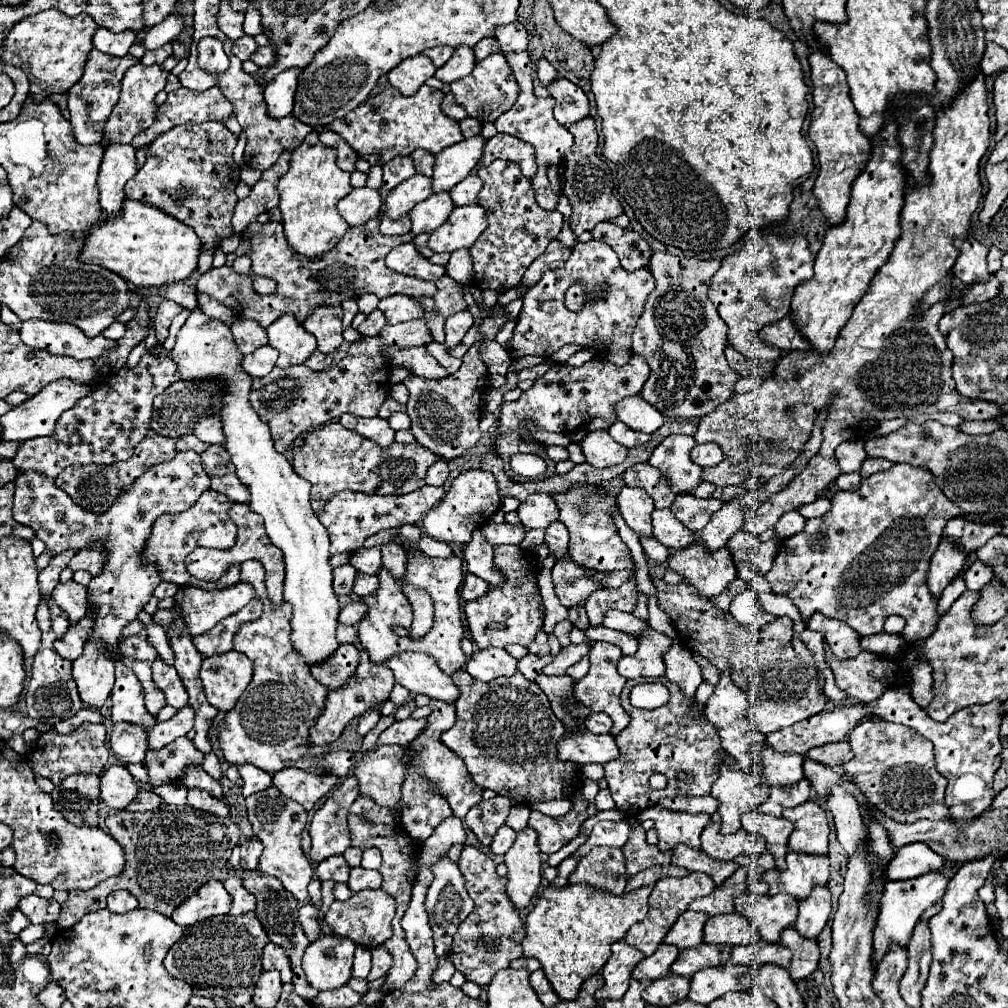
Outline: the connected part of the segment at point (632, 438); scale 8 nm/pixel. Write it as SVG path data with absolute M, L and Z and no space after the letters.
M615 421L615 423L609 427L609 435L611 435L617 443L625 445L627 449L637 447L637 445L641 445L641 443L645 443L645 441L649 439L649 435L643 435L643 433L639 433L639 431L633 431L633 429L629 429L627 425L623 425L621 421Z

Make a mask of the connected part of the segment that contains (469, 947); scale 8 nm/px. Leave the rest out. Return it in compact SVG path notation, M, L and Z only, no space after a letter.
M467 845L463 847L457 865L467 879L467 893L475 901L475 909L459 925L447 957L453 961L455 969L465 975L467 981L489 985L497 971L507 969L509 961L521 957L521 941L525 937L525 927L519 917L519 911L515 911L515 907L507 901L503 885L505 877L499 877L495 873L495 861L487 853Z

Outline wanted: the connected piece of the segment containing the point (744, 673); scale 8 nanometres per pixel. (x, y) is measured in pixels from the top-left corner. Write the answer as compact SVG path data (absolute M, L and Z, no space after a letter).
M663 579L653 583L659 591L659 607L671 619L681 645L705 657L719 673L731 669L733 683L749 695L747 719L755 729L767 735L821 713L827 707L823 691L817 685L815 667L803 663L791 647L793 621L789 617L777 617L761 629L749 629L727 617L727 613L705 597L699 597L687 583L667 585Z

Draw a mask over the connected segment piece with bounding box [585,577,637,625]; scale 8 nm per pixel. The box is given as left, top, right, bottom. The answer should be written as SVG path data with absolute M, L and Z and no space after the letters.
M629 577L629 581L617 589L599 589L591 593L585 603L585 609L591 625L601 625L603 613L607 609L619 609L619 611L631 613L635 607L635 601L637 601L637 583L635 583L635 577Z

